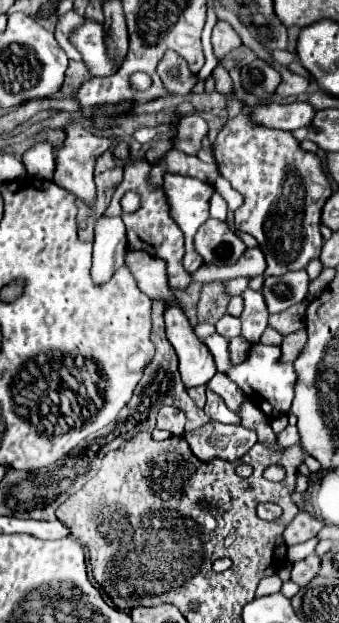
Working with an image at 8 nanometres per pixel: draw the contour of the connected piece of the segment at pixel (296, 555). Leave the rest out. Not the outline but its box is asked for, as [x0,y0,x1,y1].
[286,537,318,563]

